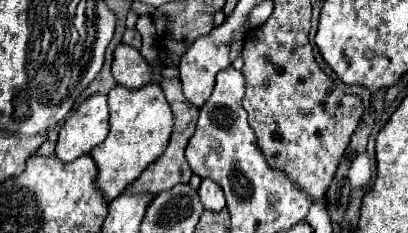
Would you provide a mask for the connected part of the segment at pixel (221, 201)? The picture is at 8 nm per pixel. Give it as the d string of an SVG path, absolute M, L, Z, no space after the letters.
M204 178L200 188L198 188L198 194L200 194L200 200L204 204L204 208L208 210L222 210L226 206L226 198L224 198L224 192L220 190L220 186L216 182L212 182L210 178Z

